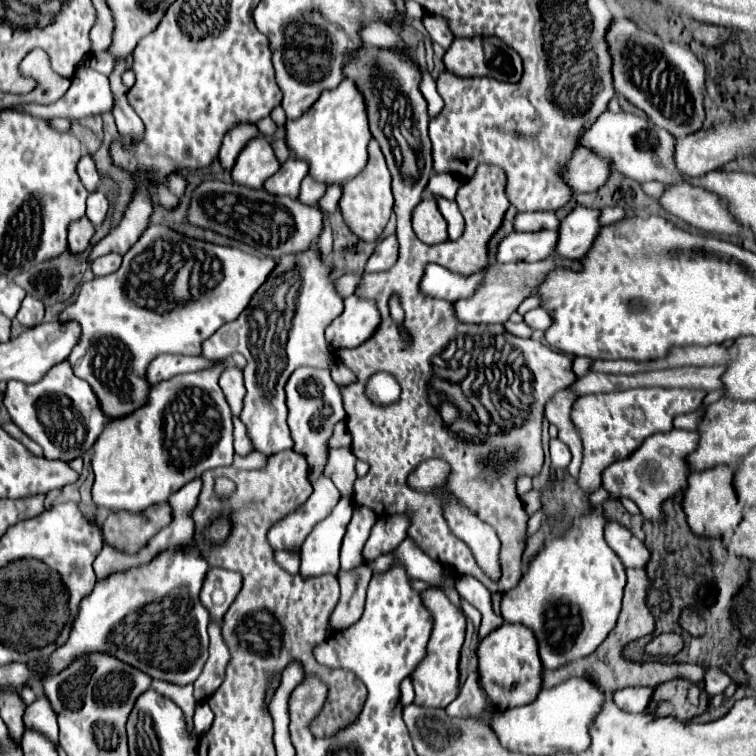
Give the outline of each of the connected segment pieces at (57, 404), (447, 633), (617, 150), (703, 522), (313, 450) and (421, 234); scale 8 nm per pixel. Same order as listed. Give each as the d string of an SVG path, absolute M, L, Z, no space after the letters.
M68 360L56 364L36 384L10 380L4 392L4 406L12 422L42 446L48 460L70 462L78 456L84 456L100 436L106 420L104 412L100 412L92 386L72 372Z
M426 588L420 592L420 598L422 598L422 604L432 614L434 626L432 626L432 636L428 642L428 652L410 676L414 684L414 692L416 692L414 702L426 708L446 708L458 696L458 660L460 660L460 648L462 648L464 632L466 632L466 616L462 614L458 606L454 606L444 596L442 590Z
M604 112L596 122L586 128L578 140L582 148L588 148L592 154L608 160L614 170L638 178L638 180L660 180L660 182L684 182L688 178L680 176L674 168L672 162L672 150L674 150L674 138L664 132L662 128L654 126L646 118L638 118L626 112L614 114L614 112Z
M716 466L704 472L692 472L688 476L688 486L684 488L684 514L688 518L688 526L696 536L720 538L730 536L734 528L742 520L742 506L732 488L734 466Z
M298 368L286 384L286 406L288 406L288 426L294 440L294 452L302 454L308 462L308 480L314 484L316 478L324 474L328 458L328 440L338 422L346 418L342 408L342 398L338 384L332 380L328 370Z
M424 198L412 214L412 226L416 236L426 244L440 244L448 240L446 220L440 214L436 202L432 198Z

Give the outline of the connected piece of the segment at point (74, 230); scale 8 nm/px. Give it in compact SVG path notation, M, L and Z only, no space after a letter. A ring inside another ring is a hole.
M86 216L76 220L76 222L72 222L70 228L68 228L68 246L70 246L70 252L72 254L84 252L88 248L88 244L90 244L92 236L94 236L94 226L92 226L92 222Z

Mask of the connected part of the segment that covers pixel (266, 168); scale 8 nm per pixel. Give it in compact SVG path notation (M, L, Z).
M256 136L238 154L230 174L236 184L244 184L248 188L262 188L264 180L268 180L278 170L280 164L272 152L272 146L266 142L266 138Z

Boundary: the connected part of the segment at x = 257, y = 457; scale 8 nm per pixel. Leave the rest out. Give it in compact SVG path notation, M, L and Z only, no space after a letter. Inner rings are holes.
M253 451L245 457L234 455L232 466L245 470L261 470L266 466L268 456L258 451Z

